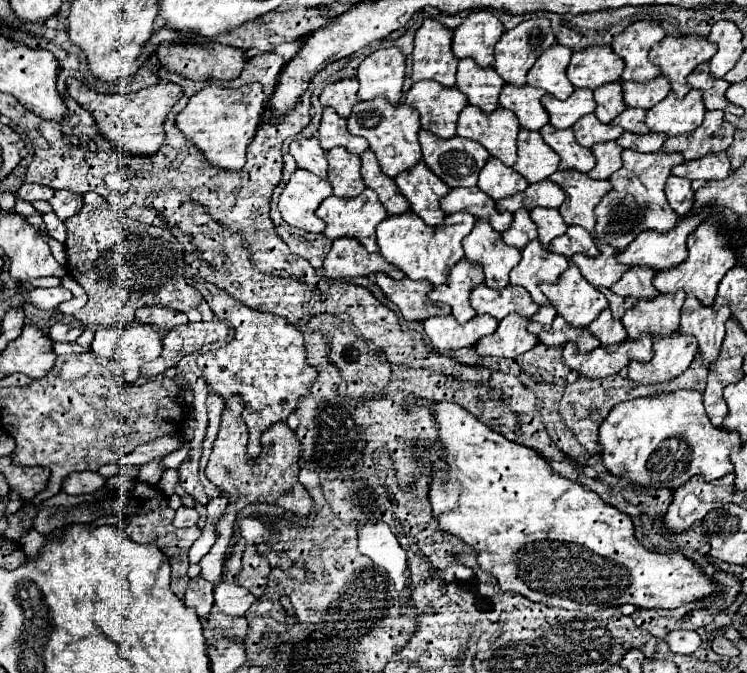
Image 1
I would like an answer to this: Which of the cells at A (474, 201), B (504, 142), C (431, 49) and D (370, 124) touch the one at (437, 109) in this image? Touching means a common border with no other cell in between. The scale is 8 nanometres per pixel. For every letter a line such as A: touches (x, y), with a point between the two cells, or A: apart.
A: apart
B: touches (458, 119)
C: touches (436, 82)
D: touches (416, 110)

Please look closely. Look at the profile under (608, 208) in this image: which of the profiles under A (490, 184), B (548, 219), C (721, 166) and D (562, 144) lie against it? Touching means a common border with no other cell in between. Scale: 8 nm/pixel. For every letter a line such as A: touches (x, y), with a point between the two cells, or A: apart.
A: apart
B: apart
C: touches (675, 165)
D: apart

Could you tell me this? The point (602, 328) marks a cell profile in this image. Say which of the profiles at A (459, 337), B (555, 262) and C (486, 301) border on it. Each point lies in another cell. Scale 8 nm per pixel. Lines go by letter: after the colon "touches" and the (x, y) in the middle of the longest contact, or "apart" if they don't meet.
A: apart
B: apart
C: apart

